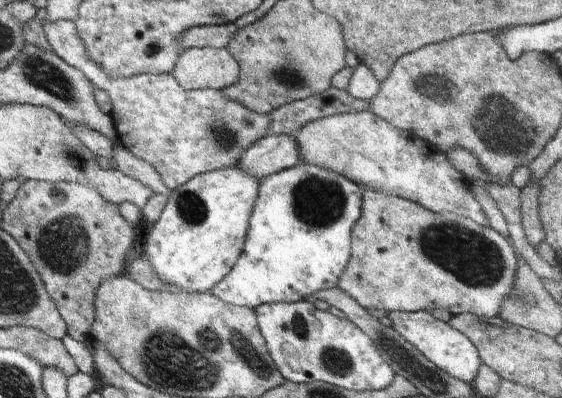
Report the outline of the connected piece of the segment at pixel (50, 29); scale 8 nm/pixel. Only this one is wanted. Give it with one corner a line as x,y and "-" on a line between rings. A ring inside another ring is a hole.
44,19
42,25
45,36
54,53
57,56
60,56
60,59
63,59
68,65
79,69
92,82
92,85
94,85
95,88
102,89
102,91
105,91
108,94
108,97
110,97
114,110
109,115
114,119
115,127
120,135
117,140
121,143
122,147
129,149
138,159
143,159
146,163
150,163
162,178
164,185
170,191
184,185
189,179
192,179
198,174
205,174
206,172
236,166
243,150
248,149
253,143
256,143
256,140
264,138
268,133
270,127
269,114
257,114
247,107
244,107
241,103
233,102
232,99
225,97
223,90
185,90
180,87
180,84
172,77
172,74
138,74
131,78
110,78
107,73
89,57
83,41
78,35
78,28
76,27
75,22
68,20
51,22

